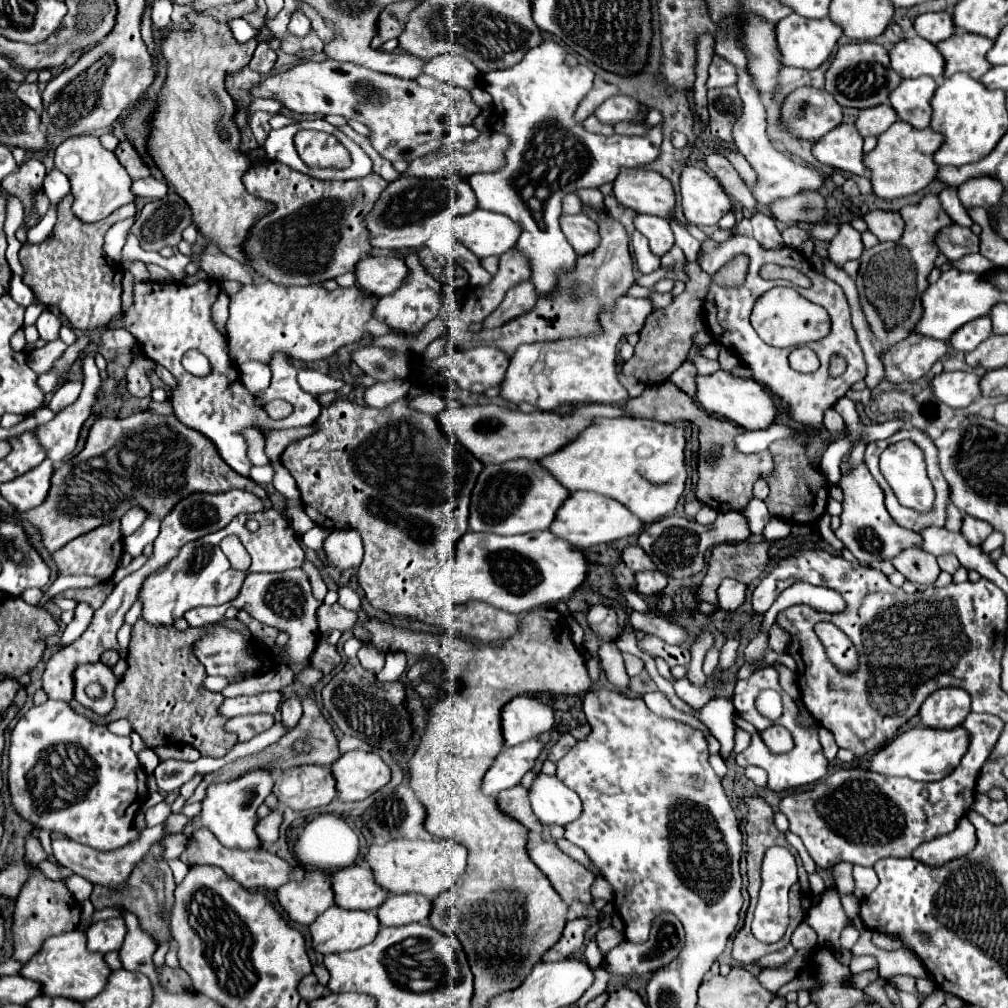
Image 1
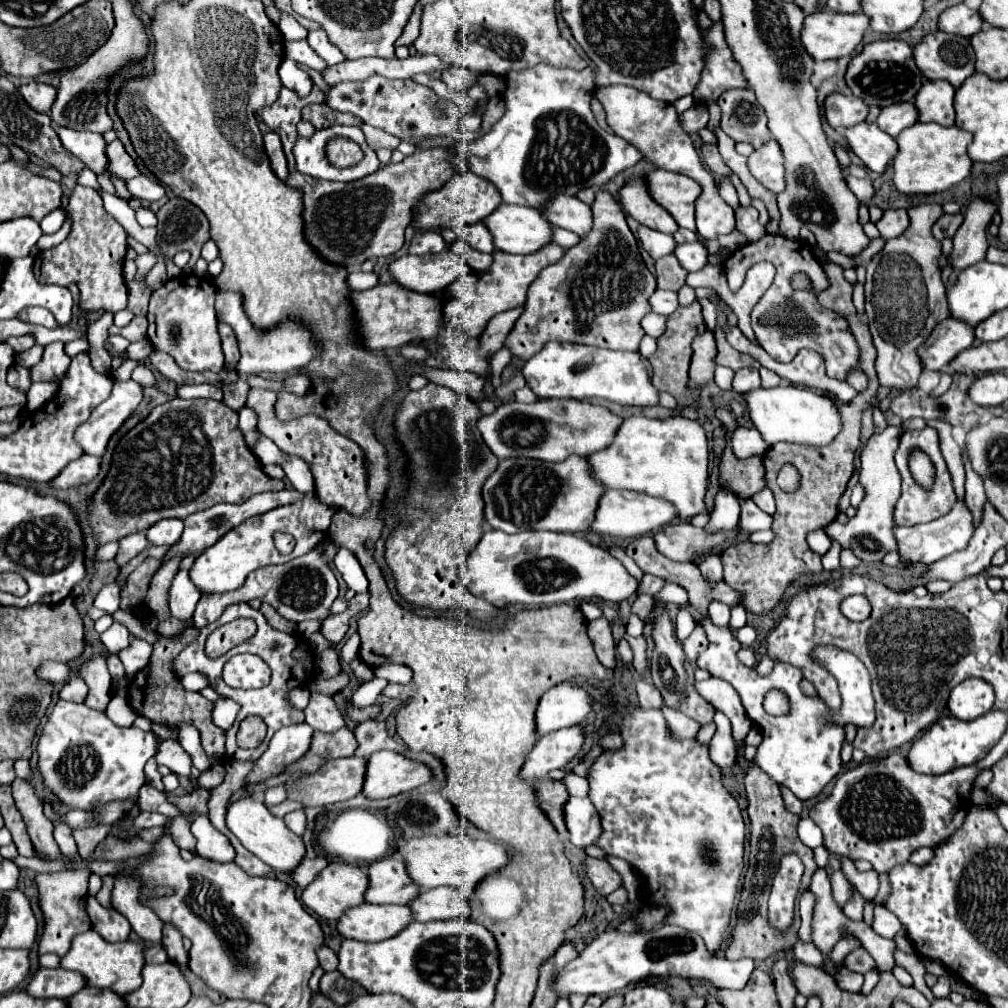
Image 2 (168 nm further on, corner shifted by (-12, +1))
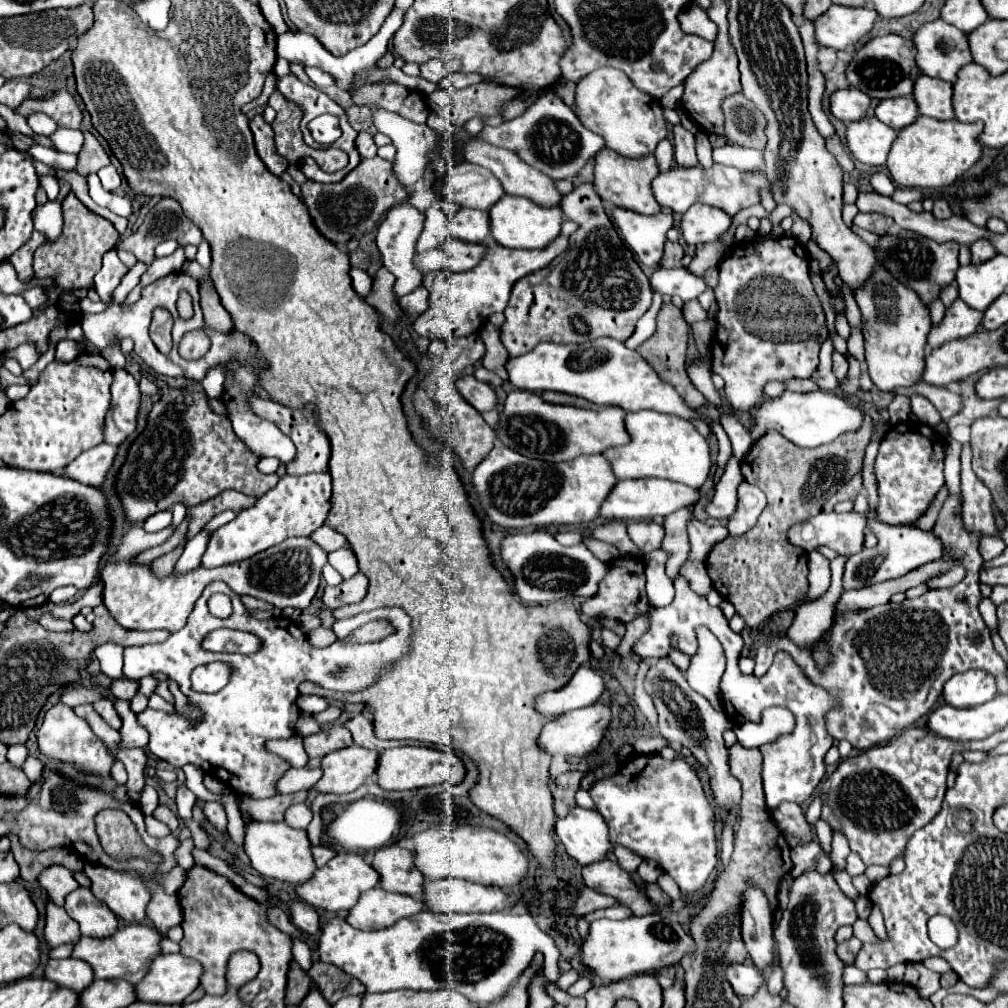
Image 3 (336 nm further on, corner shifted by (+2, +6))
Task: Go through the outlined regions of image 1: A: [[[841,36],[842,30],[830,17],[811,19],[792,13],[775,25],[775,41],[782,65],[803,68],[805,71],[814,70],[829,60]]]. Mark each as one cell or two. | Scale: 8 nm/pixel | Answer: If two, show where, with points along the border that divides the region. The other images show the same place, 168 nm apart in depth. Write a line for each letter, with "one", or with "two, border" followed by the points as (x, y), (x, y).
A: one

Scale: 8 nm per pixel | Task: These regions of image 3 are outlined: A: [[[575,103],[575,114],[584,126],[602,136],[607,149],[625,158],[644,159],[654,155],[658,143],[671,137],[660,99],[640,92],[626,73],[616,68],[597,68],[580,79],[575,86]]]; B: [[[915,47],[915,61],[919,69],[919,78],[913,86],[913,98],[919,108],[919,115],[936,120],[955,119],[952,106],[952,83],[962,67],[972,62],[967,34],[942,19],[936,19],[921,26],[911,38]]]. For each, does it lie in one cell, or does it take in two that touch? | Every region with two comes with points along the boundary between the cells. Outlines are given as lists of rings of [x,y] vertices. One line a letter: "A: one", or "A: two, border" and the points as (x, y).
A: one
B: two, border (920, 74), (924, 73), (940, 77), (951, 83)

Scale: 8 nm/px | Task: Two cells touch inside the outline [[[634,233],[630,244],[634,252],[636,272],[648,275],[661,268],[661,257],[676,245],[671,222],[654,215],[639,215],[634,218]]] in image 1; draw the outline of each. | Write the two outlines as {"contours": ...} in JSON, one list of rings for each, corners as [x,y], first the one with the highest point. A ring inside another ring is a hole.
{"contours":[[[[639,215],[634,218],[635,230],[649,240],[650,251],[655,256],[664,257],[676,245],[671,222],[666,218],[654,215]]],[[[634,229],[630,237],[630,244],[634,250],[634,266],[638,274],[648,275],[661,268],[661,257],[655,256],[650,251],[649,240],[638,230]]]]}

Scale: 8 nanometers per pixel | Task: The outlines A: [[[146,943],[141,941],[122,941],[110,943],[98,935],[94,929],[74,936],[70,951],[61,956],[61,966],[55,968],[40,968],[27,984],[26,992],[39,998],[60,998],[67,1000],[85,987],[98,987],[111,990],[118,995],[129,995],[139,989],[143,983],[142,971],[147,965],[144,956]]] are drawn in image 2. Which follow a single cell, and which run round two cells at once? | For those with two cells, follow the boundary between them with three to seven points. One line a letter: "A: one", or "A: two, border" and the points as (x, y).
A: two, border (60, 966), (77, 970), (86, 979), (88, 984)

